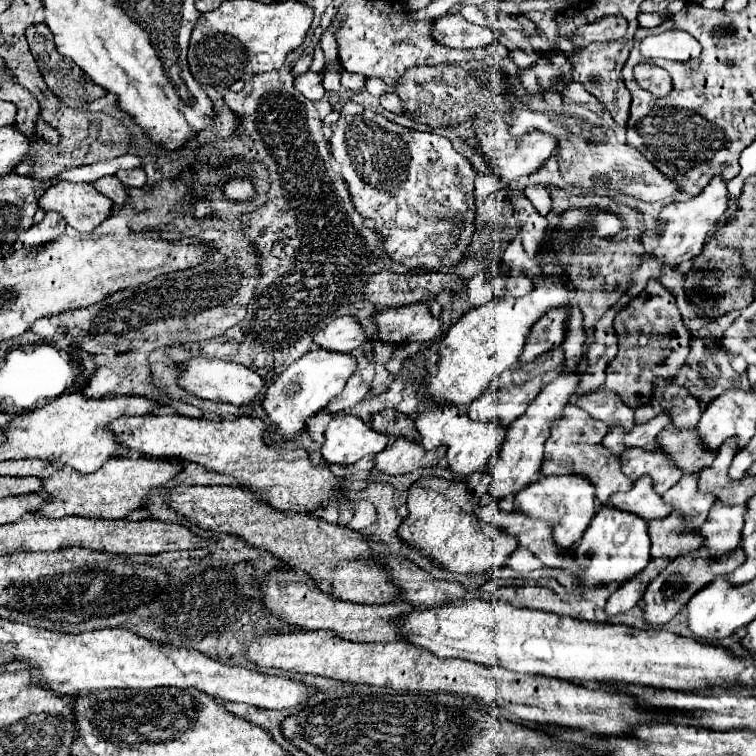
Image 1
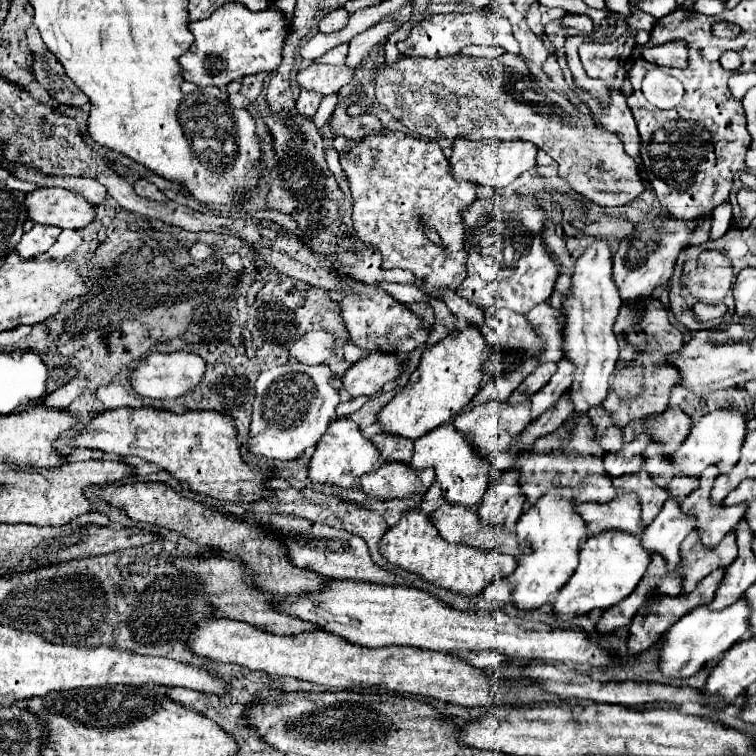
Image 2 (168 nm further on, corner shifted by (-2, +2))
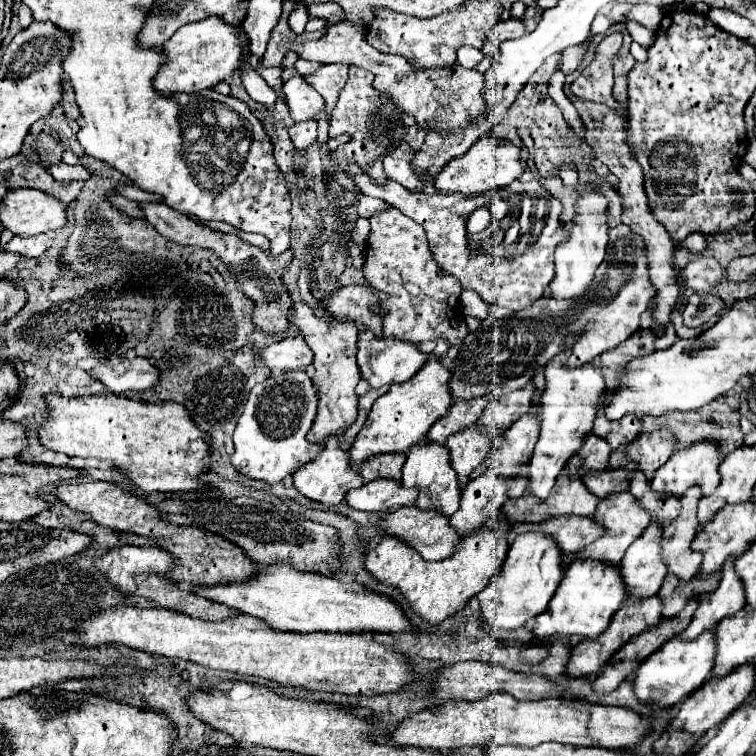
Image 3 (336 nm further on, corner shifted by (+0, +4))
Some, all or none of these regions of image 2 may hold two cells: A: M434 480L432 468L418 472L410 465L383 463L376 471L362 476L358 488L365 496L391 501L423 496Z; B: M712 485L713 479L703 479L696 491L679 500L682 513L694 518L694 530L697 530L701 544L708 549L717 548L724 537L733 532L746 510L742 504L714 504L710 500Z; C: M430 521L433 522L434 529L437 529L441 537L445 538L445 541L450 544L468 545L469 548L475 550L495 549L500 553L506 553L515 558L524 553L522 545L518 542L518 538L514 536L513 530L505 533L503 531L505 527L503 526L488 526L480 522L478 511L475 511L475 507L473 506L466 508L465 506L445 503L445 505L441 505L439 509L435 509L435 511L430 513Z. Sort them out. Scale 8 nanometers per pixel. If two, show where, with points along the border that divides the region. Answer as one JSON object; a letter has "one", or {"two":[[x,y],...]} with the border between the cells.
{"A":"one","B":"one","C":"one"}

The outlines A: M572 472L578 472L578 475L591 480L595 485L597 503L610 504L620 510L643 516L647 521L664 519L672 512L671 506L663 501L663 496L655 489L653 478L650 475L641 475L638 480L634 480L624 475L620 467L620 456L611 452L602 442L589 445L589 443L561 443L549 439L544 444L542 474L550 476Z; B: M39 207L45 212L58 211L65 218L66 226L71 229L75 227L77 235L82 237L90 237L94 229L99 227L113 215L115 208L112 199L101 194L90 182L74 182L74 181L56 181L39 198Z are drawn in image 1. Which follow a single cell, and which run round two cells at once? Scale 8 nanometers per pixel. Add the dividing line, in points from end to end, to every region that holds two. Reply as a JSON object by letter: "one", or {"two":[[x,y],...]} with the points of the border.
{"A":{"two":[[634,480],[631,488],[614,493],[606,503]]},"B":"one"}

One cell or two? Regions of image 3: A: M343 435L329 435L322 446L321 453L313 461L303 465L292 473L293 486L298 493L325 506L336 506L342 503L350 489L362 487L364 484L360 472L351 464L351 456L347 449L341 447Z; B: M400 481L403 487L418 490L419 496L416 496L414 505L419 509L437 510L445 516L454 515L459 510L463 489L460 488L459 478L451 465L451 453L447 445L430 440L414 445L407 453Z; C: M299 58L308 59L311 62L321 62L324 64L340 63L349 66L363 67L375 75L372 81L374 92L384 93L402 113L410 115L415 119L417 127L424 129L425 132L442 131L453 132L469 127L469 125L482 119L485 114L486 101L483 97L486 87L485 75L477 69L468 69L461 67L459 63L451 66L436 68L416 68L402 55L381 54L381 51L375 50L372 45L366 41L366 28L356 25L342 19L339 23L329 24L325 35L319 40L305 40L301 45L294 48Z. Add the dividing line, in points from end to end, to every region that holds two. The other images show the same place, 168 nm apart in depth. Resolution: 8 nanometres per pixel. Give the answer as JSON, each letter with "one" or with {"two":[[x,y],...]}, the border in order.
{"A":"one","B":"one","C":"one"}

